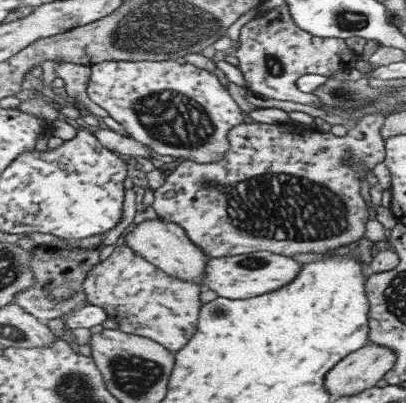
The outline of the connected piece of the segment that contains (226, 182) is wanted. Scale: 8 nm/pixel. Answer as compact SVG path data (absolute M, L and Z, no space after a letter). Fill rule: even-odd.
M380 112L365 114L356 119L356 126L349 127L344 136L338 137L333 134L321 134L316 130L308 131L305 127L284 123L264 124L264 123L242 123L228 130L228 150L222 154L218 162L206 162L198 164L192 160L184 160L177 167L162 176L161 186L153 189L153 202L150 204L158 217L163 220L178 224L194 246L200 248L205 255L210 258L220 258L220 256L236 256L236 254L248 254L256 251L268 251L277 255L290 257L293 254L314 254L328 253L328 250L348 246L350 242L363 238L365 231L364 224L368 221L366 202L360 195L360 180L364 178L366 170L372 170L378 162L384 160L384 147L382 136L380 136L380 125L384 121L384 116ZM344 162L350 162L350 167Z

